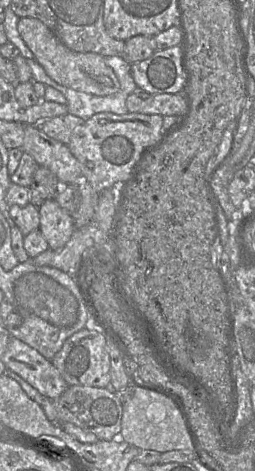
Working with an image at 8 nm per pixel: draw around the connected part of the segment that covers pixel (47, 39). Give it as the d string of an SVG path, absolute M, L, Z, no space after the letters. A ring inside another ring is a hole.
M19 18L18 32L37 62L58 84L95 96L112 95L119 91L119 81L113 70L104 63L104 56L92 52L70 50L43 22L36 18Z

